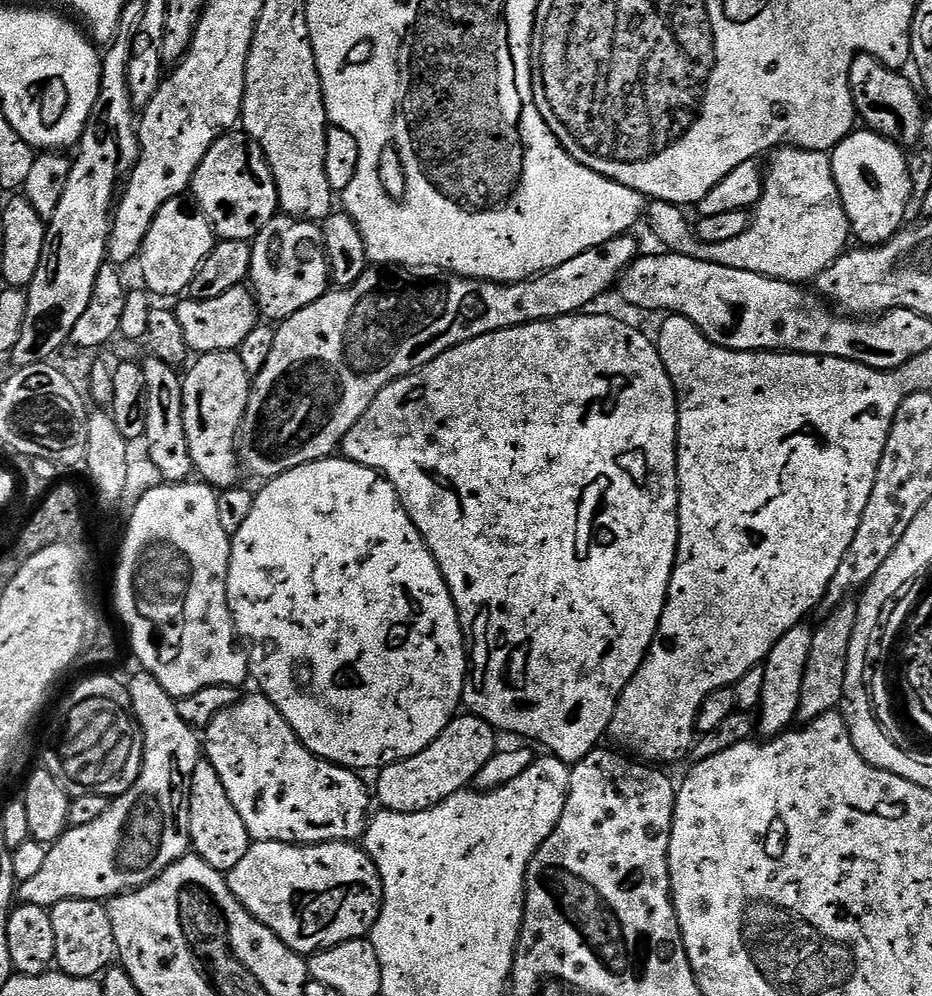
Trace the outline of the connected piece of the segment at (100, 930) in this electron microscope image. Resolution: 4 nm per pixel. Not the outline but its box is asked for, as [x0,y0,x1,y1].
[50,900,117,980]

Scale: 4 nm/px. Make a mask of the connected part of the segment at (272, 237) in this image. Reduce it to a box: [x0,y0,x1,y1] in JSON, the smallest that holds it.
[250,214,329,321]

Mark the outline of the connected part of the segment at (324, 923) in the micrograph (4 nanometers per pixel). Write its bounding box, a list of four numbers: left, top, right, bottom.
[226,840,384,954]

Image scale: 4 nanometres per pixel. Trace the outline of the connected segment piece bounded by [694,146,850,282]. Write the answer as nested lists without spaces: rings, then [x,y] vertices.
[[[785,146],[772,158],[772,165],[769,168],[767,165],[764,172],[764,189],[747,230],[738,234],[738,238],[730,238],[730,242],[697,243],[694,255],[718,266],[750,270],[775,280],[815,281],[837,256],[845,255],[850,241],[846,210],[834,182],[832,157],[827,152]]]

